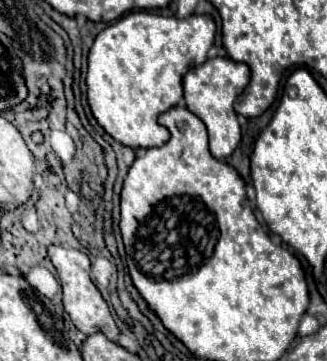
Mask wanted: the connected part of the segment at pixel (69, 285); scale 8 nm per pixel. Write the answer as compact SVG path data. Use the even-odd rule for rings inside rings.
M51 246L49 248L49 258L53 262L53 266L57 268L61 286L63 286L63 306L65 312L71 316L73 324L77 326L77 330L81 330L83 334L95 334L95 332L103 332L109 340L117 342L119 340L119 328L111 316L111 310L107 306L107 302L103 300L101 292L97 290L97 286L93 284L89 272L91 272L91 262L87 258L87 254L83 254L81 250L69 248L69 246Z

